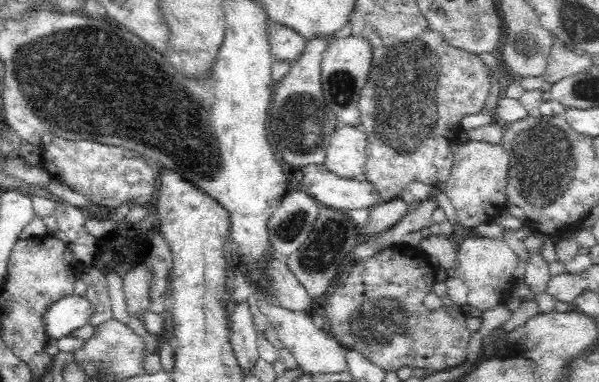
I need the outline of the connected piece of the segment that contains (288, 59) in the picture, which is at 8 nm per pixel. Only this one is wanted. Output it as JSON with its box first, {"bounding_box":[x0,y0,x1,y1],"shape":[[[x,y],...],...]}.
{"bounding_box":[267,23,307,64],"shape":[[[273,23],[267,29],[267,35],[273,62],[283,61],[283,63],[295,64],[306,47],[307,41],[292,29],[279,23]]]}

